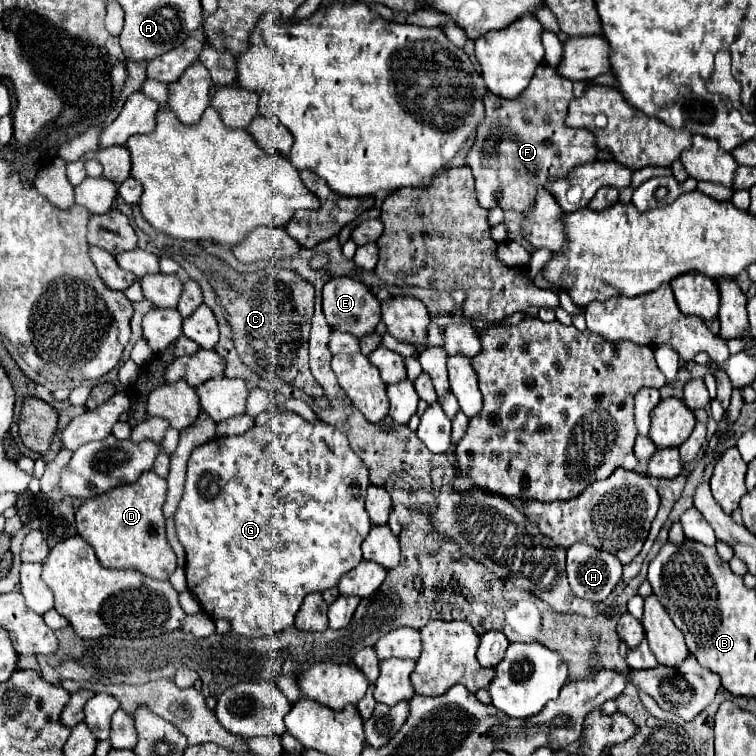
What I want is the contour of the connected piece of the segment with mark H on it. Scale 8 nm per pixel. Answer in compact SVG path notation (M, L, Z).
M587 542L567 548L567 578L571 590L579 598L601 602L621 580L621 562Z

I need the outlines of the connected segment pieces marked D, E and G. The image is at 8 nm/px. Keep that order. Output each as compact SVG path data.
M147 470L137 482L121 484L105 494L89 498L75 514L77 532L95 550L97 560L107 568L133 568L155 580L169 580L177 568L177 558L165 538L163 502L167 494L165 478Z
M333 278L323 286L323 314L333 330L361 338L375 332L375 326L381 320L381 304L363 282L355 278Z
M275 414L265 426L253 426L241 436L225 436L213 438L207 444L193 450L187 462L187 478L185 478L185 492L179 502L179 508L173 516L177 538L187 552L187 584L189 590L201 602L201 608L211 616L227 616L231 620L233 632L241 636L273 636L275 632L283 632L293 626L295 614L303 602L303 598L311 592L323 592L331 586L337 586L339 576L355 568L361 556L361 542L367 538L371 530L371 520L365 512L365 492L369 488L369 472L361 458L351 450L347 444L347 436L339 432L335 426L325 422L307 422L297 414Z

